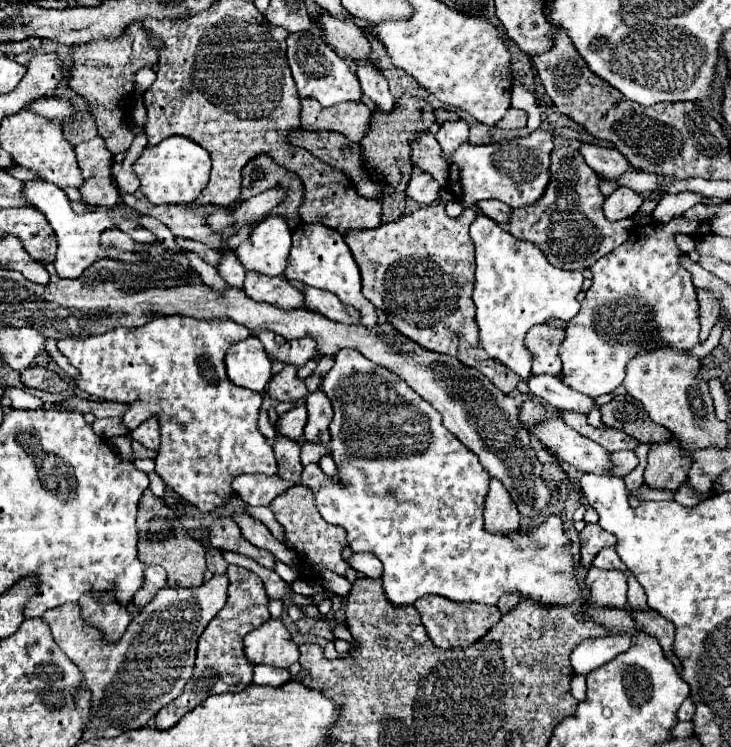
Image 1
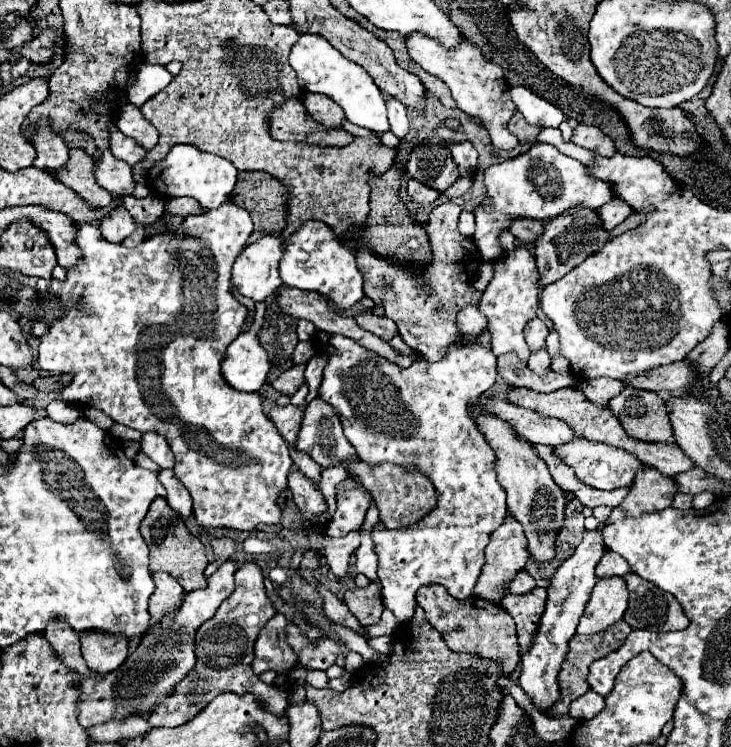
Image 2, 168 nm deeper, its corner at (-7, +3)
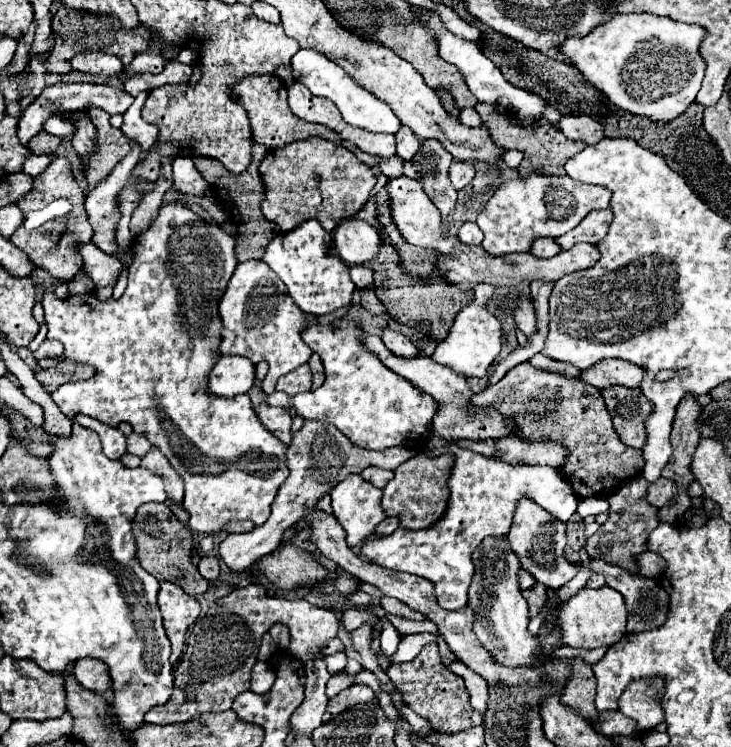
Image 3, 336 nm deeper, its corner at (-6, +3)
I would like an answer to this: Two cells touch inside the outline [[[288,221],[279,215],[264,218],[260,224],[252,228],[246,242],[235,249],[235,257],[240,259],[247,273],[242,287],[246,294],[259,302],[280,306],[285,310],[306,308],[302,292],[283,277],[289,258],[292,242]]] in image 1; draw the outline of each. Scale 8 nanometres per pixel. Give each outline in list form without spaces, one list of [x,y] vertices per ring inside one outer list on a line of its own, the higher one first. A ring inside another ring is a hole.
[[[284,217],[264,218],[252,228],[248,240],[237,246],[235,257],[247,271],[283,276],[292,246],[291,233]]]
[[[249,270],[242,287],[250,298],[259,302],[280,306],[285,310],[306,308],[302,292],[283,276],[267,276],[267,274]]]

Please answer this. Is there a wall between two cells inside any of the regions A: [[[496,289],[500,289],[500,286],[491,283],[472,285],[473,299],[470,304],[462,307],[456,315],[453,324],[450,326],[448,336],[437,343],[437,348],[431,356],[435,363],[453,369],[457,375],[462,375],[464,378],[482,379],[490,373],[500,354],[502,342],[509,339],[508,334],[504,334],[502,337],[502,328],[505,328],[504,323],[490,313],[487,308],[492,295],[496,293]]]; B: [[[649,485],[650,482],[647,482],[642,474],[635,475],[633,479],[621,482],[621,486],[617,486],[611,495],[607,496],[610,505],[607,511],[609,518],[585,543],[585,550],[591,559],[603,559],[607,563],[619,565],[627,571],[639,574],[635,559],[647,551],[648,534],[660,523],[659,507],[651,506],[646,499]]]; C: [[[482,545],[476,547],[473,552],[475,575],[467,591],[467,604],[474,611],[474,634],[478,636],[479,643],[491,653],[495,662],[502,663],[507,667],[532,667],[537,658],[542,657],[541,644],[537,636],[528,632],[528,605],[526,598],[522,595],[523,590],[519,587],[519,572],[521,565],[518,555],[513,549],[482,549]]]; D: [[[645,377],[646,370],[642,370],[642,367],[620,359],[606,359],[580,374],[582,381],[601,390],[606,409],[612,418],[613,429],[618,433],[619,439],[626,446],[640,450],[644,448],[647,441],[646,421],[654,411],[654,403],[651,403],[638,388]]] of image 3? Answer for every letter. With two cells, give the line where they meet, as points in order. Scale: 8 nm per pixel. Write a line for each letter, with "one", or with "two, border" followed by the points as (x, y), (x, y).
A: one
B: one
C: one
D: two, border (637, 388), (614, 384), (601, 390)

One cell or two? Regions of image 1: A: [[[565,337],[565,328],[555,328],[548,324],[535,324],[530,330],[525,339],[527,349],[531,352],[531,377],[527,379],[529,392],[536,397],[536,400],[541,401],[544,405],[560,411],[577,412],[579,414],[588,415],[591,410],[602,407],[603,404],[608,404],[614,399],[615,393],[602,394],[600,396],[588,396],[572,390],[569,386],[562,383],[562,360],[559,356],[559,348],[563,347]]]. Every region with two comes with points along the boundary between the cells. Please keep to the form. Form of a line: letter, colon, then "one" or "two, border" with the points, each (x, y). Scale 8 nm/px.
A: two, border (531, 375), (550, 374), (560, 377)

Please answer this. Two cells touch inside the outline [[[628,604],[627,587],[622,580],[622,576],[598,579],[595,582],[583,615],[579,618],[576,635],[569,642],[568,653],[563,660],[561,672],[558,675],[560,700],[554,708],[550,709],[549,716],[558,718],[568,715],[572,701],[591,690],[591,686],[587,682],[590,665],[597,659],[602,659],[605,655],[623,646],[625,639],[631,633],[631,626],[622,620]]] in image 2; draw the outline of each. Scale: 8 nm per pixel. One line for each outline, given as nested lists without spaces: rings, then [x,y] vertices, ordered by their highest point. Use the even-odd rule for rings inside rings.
[[[622,576],[598,579],[576,629],[578,635],[596,635],[608,630],[626,614],[629,597]]]
[[[624,620],[608,627],[608,630],[598,633],[596,635],[578,635],[572,637],[569,642],[568,653],[563,660],[561,666],[561,672],[558,675],[558,683],[560,687],[560,700],[555,704],[554,708],[551,708],[548,715],[551,717],[562,717],[568,715],[570,705],[572,701],[581,697],[584,693],[591,690],[589,682],[587,682],[587,676],[589,673],[589,667],[597,661],[602,659],[605,655],[619,649],[623,646],[625,639],[631,633],[631,626]]]

